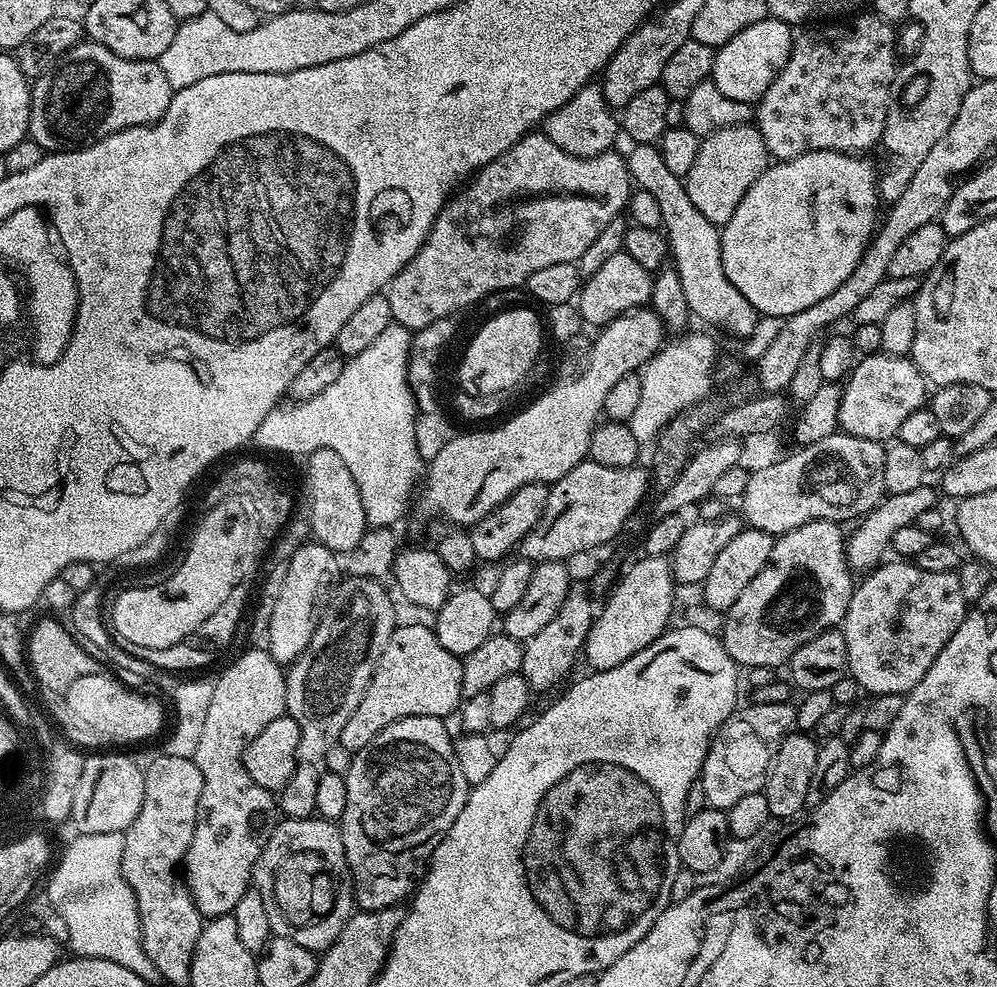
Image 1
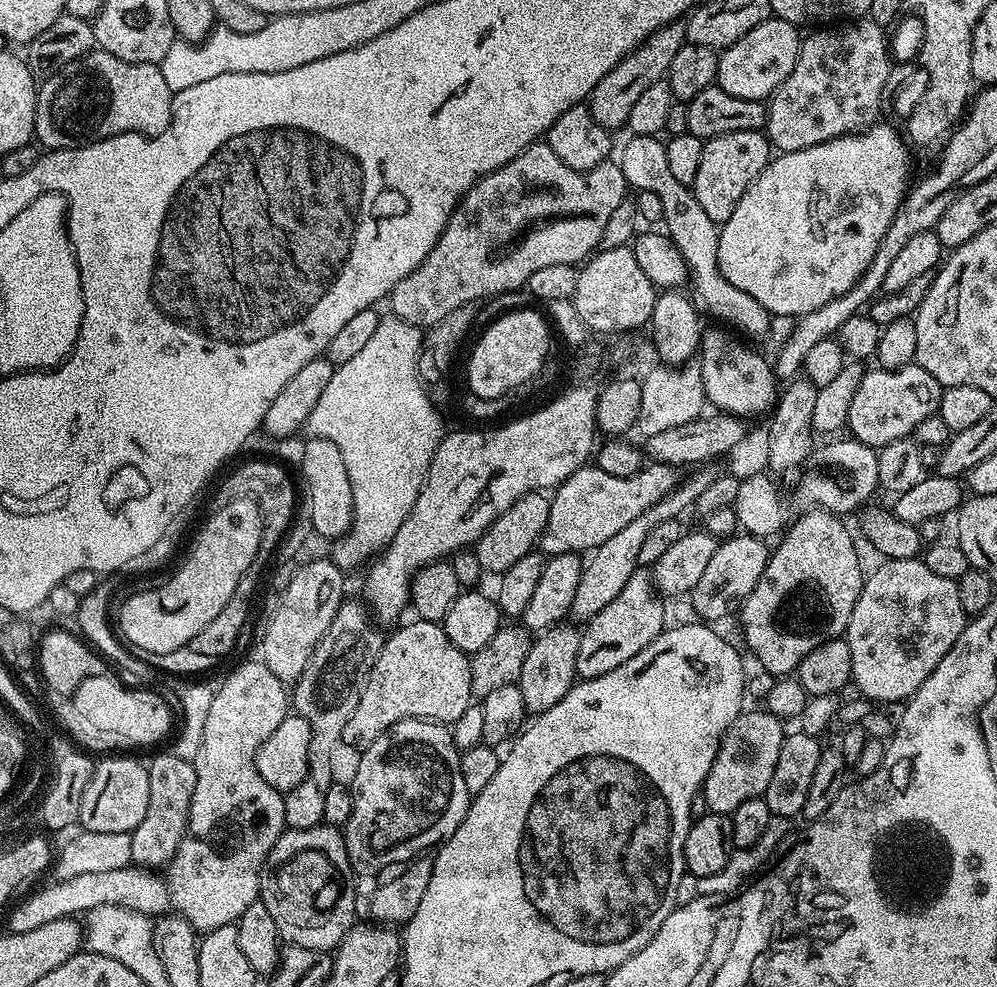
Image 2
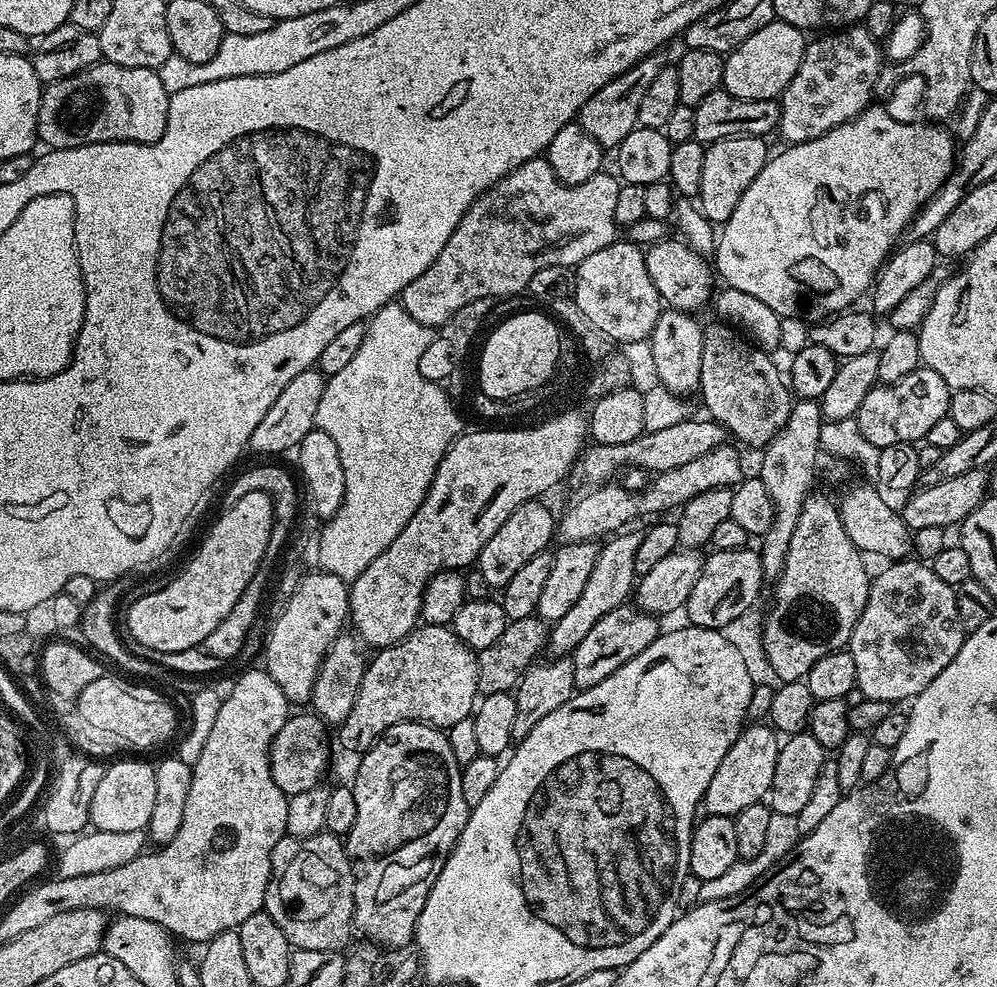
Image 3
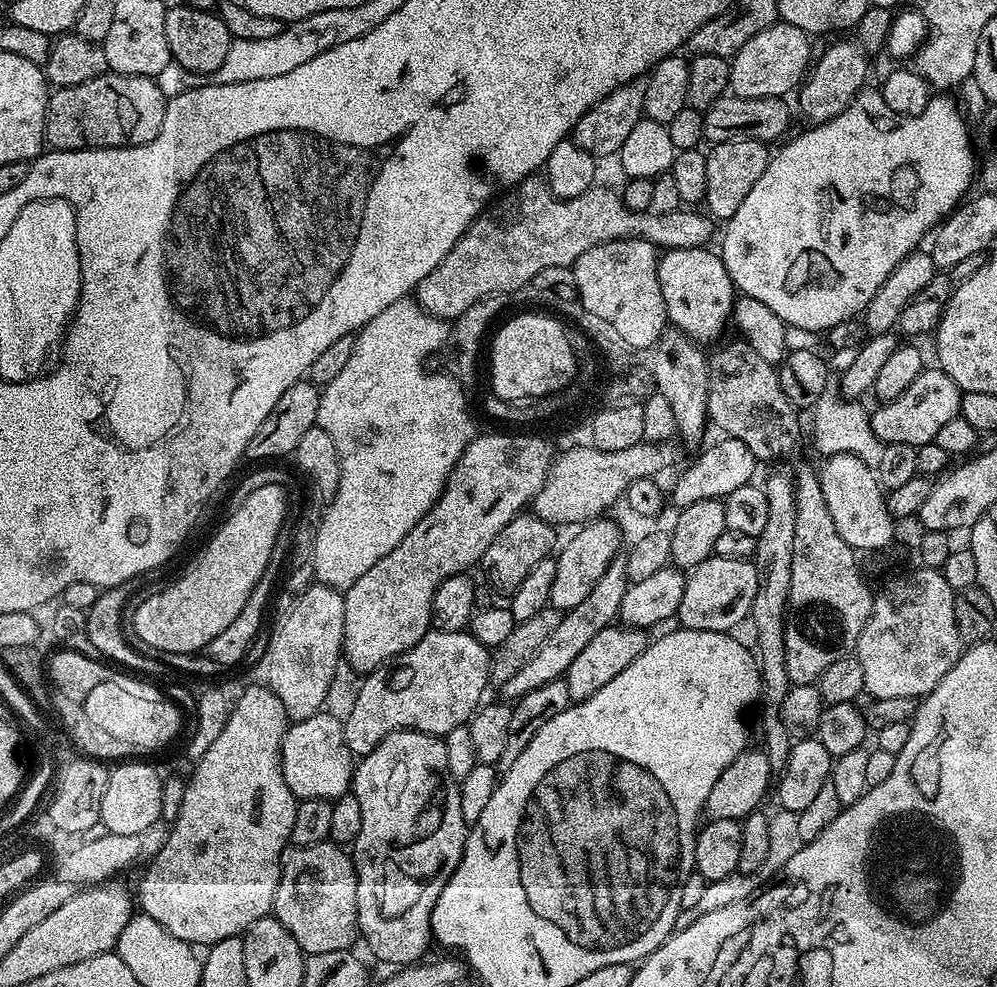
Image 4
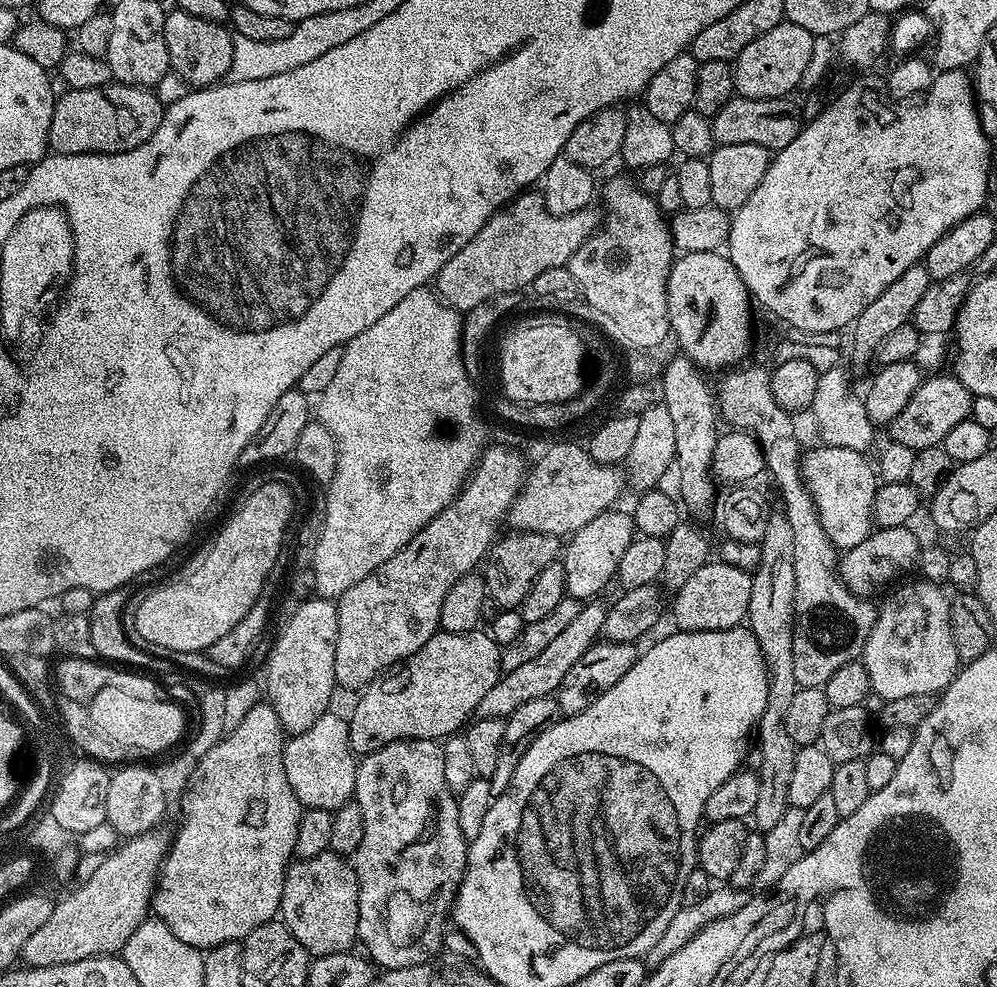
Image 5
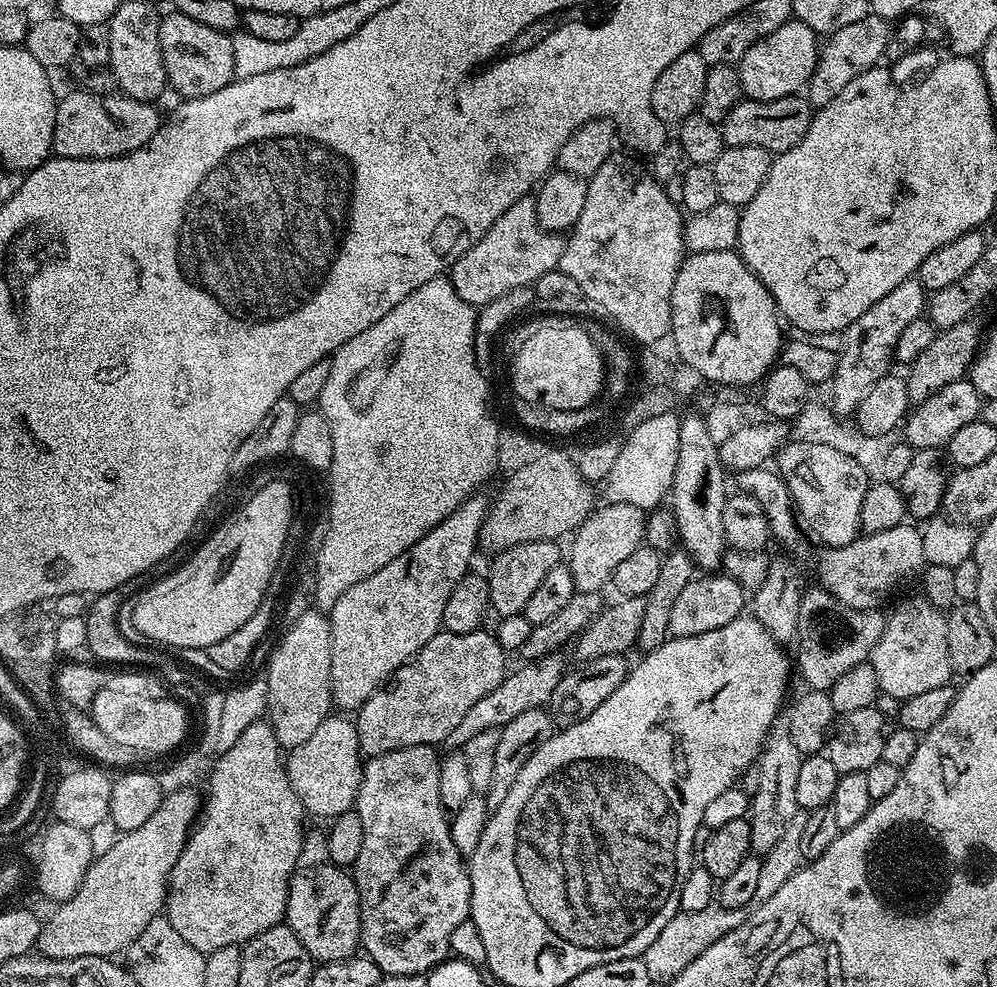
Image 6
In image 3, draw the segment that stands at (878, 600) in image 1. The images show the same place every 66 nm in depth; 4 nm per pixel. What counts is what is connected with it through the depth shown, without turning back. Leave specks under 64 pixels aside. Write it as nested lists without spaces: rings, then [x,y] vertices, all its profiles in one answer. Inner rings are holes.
[[[905,558],[889,563],[880,573],[871,577],[868,585],[866,606],[854,626],[854,634],[848,639],[847,652],[854,658],[856,686],[859,695],[866,700],[911,701],[950,662],[954,662],[954,654],[962,650],[962,642],[966,629],[958,614],[956,588],[942,582],[938,574],[924,562],[916,558]]]

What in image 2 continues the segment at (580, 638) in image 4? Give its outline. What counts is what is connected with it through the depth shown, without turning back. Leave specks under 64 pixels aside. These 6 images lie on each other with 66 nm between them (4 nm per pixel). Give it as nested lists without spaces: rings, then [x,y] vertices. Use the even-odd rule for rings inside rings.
[[[708,470],[697,471],[700,472],[697,476],[692,476],[689,480],[687,477],[683,482],[677,484],[673,492],[666,494],[666,498],[662,498],[662,502],[650,506],[650,510],[645,510],[643,514],[638,514],[638,518],[634,518],[634,522],[629,522],[622,530],[618,530],[618,534],[612,535],[607,542],[602,542],[602,546],[595,548],[580,570],[578,590],[574,590],[574,602],[572,603],[571,615],[573,617],[581,616],[581,621],[584,622],[591,620],[594,614],[598,614],[598,610],[602,610],[602,606],[606,606],[606,602],[610,602],[622,591],[622,586],[626,586],[626,582],[630,582],[630,574],[636,572],[642,541],[661,522],[683,517],[684,508],[691,509],[695,505],[698,494],[702,494],[702,490],[706,490],[706,486],[710,486],[713,473],[704,471]]]

